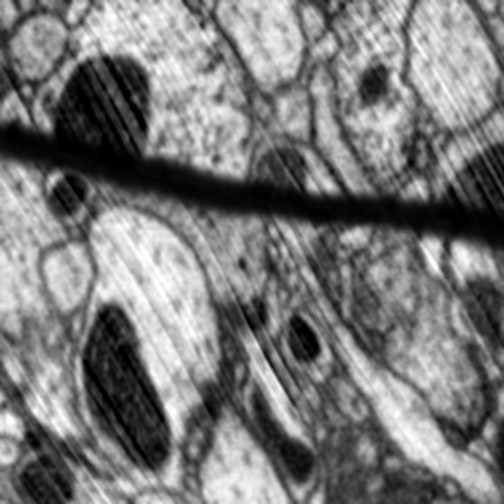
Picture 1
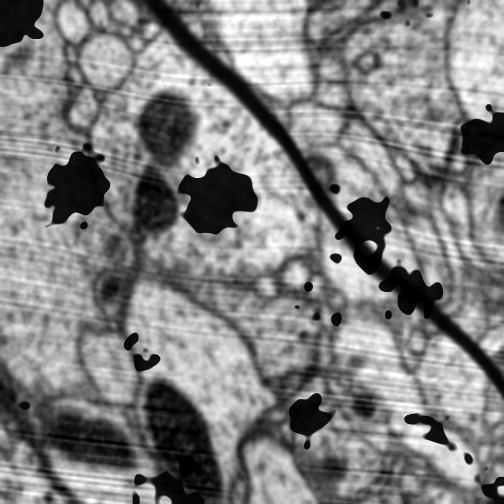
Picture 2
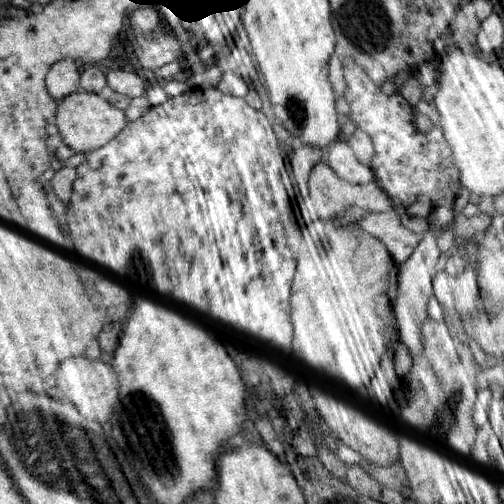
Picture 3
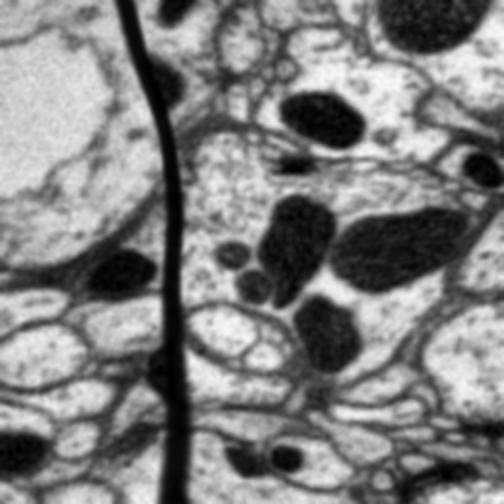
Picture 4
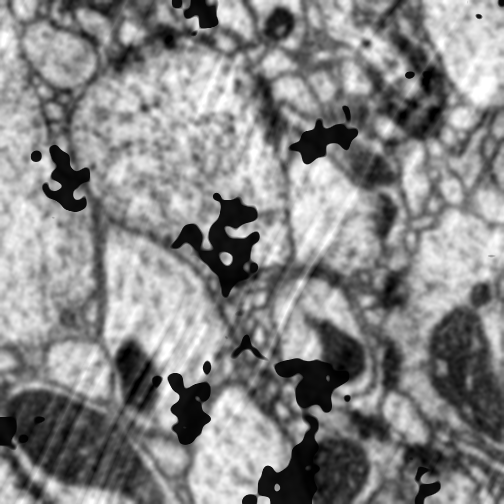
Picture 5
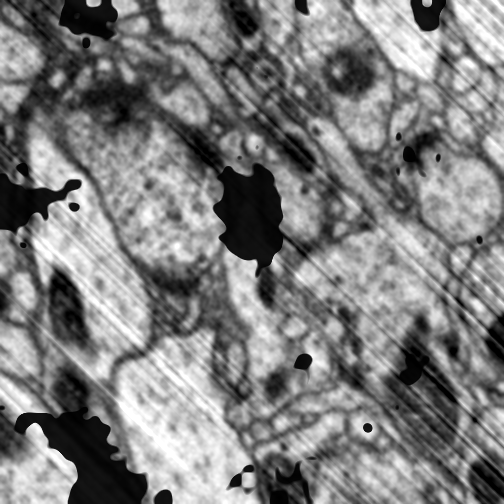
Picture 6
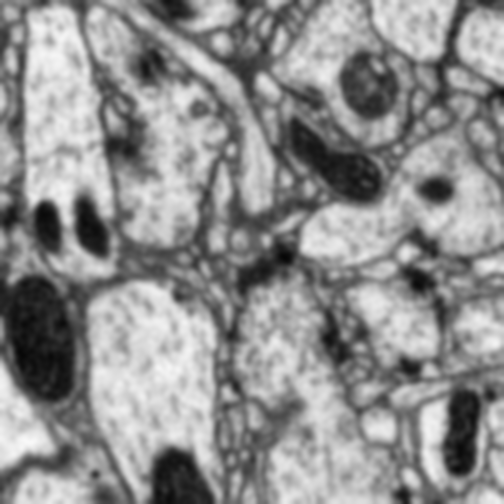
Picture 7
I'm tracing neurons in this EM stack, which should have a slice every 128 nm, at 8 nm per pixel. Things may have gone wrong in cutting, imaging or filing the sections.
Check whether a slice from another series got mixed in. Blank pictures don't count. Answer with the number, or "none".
4

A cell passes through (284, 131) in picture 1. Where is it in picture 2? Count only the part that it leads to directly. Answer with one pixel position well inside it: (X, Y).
(314, 126)

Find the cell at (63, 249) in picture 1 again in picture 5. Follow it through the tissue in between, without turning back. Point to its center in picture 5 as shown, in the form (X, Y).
(77, 364)

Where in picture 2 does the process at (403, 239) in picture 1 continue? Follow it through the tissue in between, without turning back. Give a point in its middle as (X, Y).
(423, 234)

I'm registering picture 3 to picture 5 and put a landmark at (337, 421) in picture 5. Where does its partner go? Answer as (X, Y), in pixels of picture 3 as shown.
(344, 468)

